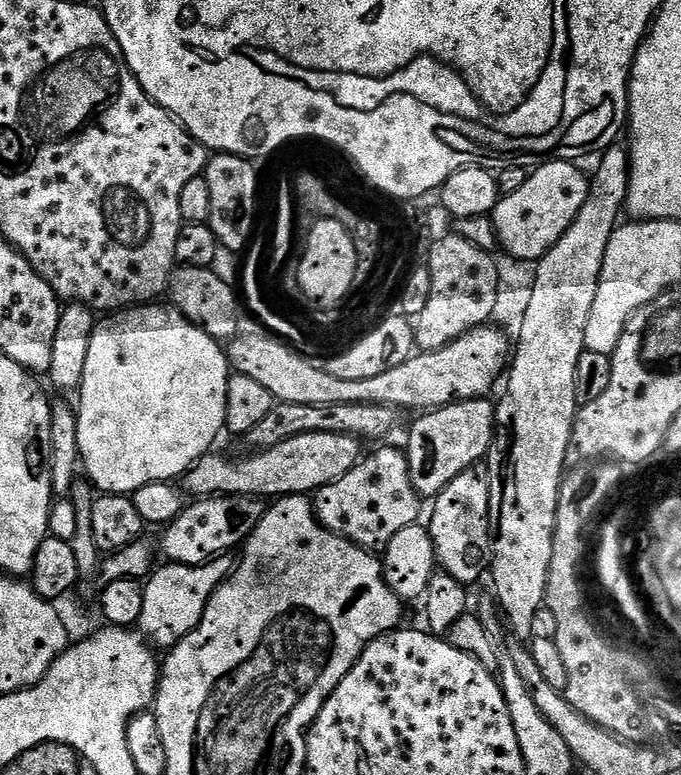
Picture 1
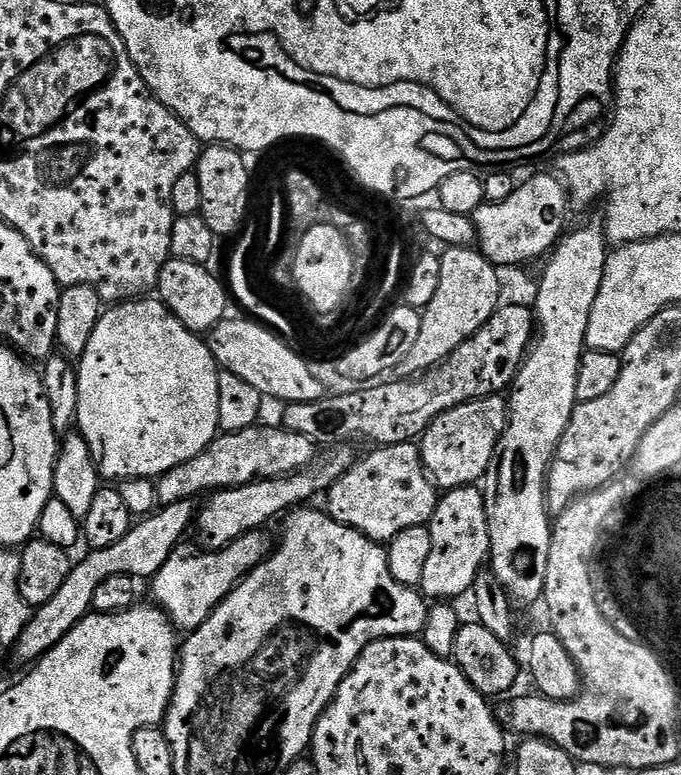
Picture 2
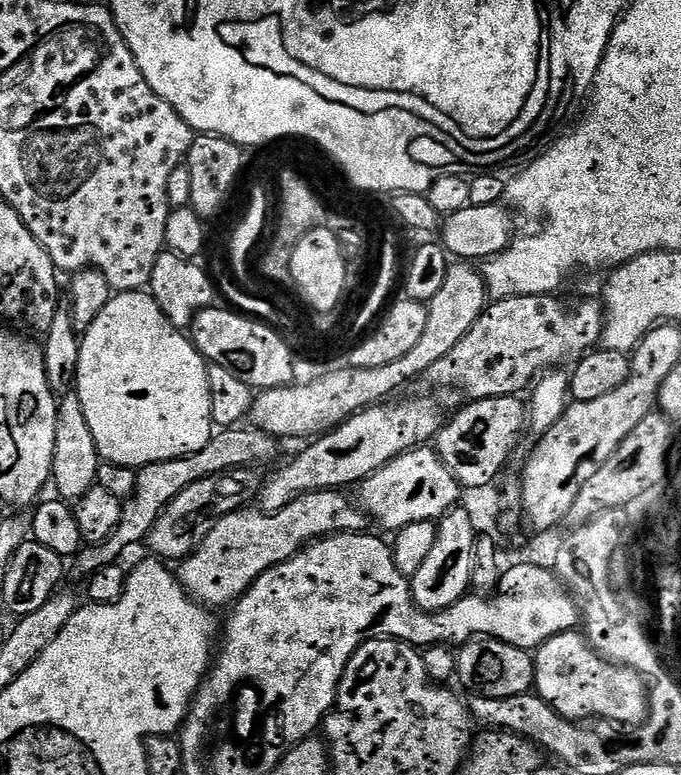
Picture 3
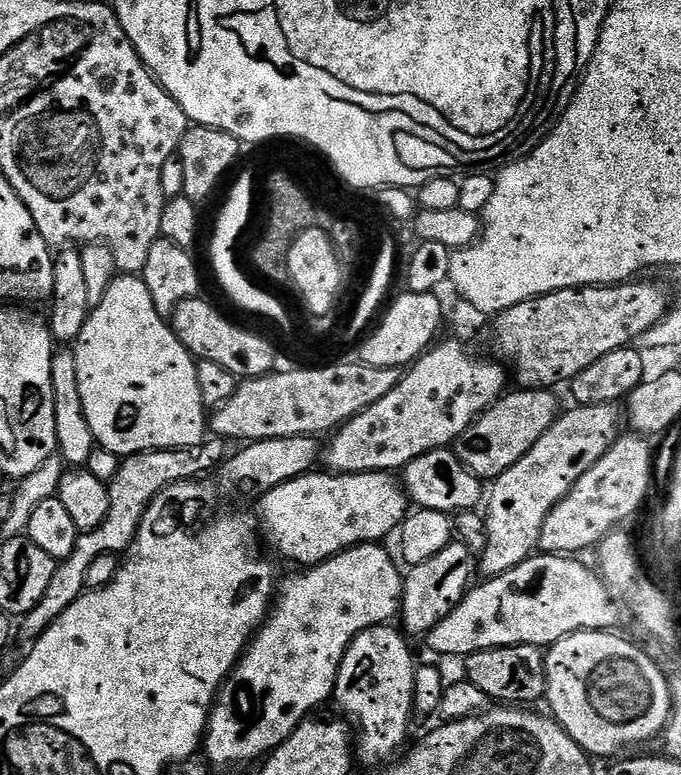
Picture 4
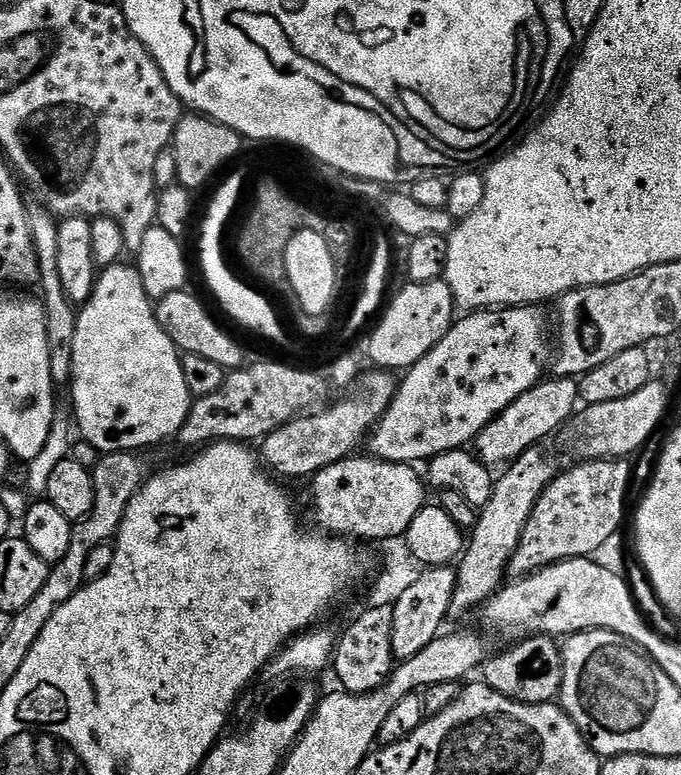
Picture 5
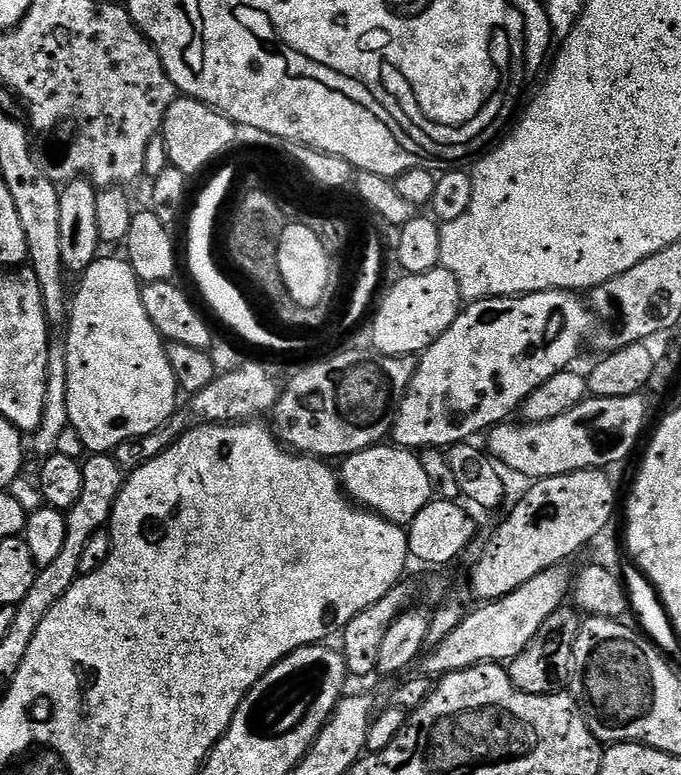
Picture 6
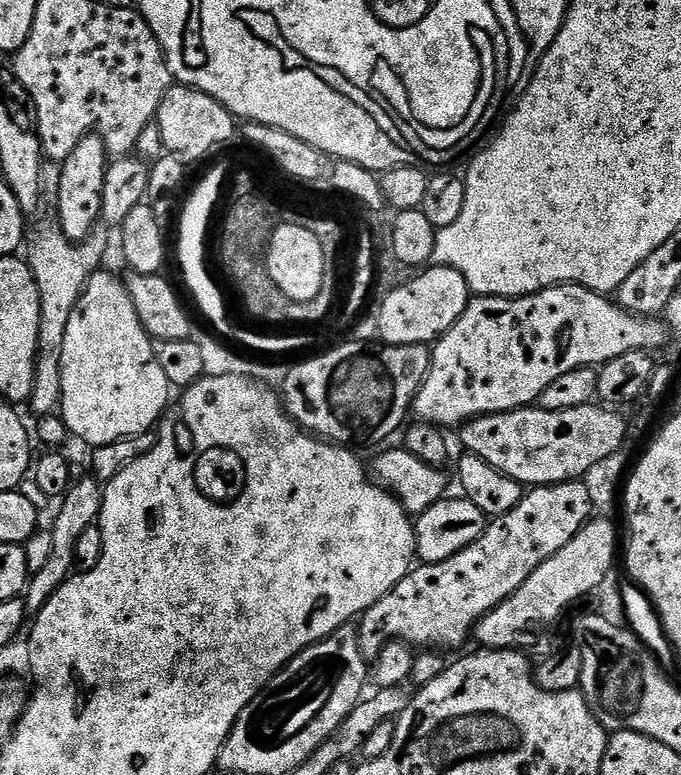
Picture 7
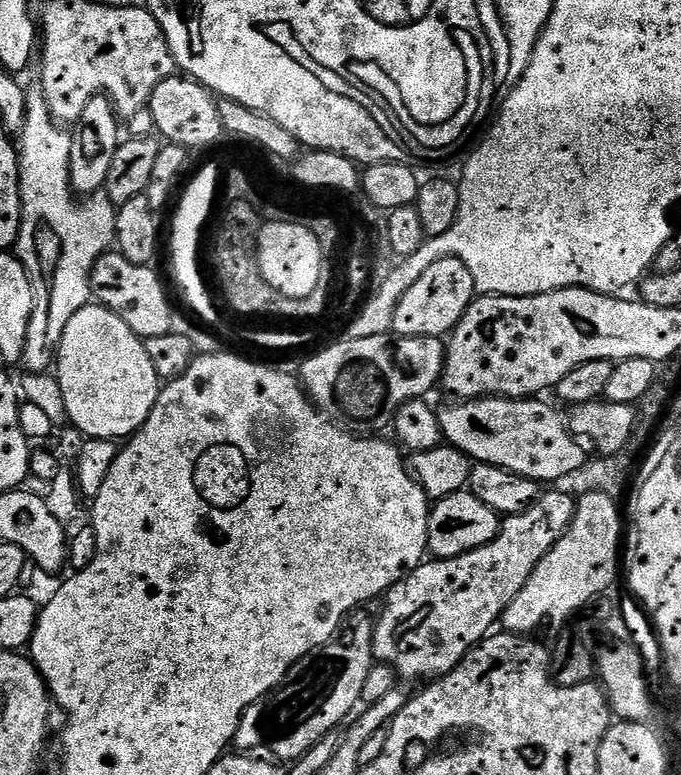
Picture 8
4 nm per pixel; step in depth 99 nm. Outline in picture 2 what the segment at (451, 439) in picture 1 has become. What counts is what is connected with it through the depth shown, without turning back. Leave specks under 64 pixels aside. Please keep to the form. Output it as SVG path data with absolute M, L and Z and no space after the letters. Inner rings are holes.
M500 394L488 396L484 400L471 400L454 410L446 410L438 418L434 418L432 425L419 437L418 447L424 469L432 477L437 489L466 488L483 481L507 425L508 400Z

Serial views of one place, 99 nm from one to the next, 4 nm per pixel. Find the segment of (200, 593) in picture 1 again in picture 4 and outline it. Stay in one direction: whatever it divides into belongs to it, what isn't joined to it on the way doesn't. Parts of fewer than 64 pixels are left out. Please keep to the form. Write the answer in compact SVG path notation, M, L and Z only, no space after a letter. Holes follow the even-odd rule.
M313 470L304 476L294 478L290 482L282 482L282 486L274 486L274 490L270 490L265 496L259 497L260 516L258 515L258 528L262 533L263 539L272 543L272 548L276 552L281 552L288 560L293 560L296 566L315 566L327 560L330 556L336 556L339 552L343 552L346 548L353 548L355 544L374 544L377 542L387 541L387 536L397 531L403 524L405 516L410 511L410 501L407 492L404 491L403 483L399 479L395 480L392 472L359 472L358 474L350 474L349 472L329 472L327 470Z

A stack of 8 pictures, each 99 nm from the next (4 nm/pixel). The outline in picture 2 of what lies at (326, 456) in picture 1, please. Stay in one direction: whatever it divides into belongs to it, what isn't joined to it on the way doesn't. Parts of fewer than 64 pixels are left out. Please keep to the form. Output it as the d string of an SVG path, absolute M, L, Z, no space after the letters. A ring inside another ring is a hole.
M257 426L217 435L212 444L202 450L202 454L190 458L190 462L174 466L174 470L163 472L155 481L157 505L183 500L195 501L196 496L203 497L225 488L237 488L255 480L288 476L292 472L301 472L317 459L318 446L310 438L287 432L283 426L264 427Z

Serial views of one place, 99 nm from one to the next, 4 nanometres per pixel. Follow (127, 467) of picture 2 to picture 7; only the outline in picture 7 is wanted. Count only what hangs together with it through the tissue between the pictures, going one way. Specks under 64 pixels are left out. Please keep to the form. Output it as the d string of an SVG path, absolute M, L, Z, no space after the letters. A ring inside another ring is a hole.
M97 270L88 279L84 293L74 306L74 314L70 314L70 322L66 322L66 342L62 342L60 351L62 394L59 415L69 433L84 444L92 444L93 449L124 440L127 436L153 431L170 408L168 379L154 358L153 337L142 326L138 310L134 310L128 285L123 279L104 271Z

